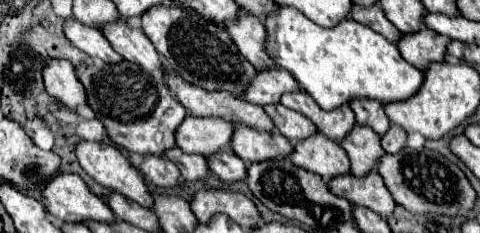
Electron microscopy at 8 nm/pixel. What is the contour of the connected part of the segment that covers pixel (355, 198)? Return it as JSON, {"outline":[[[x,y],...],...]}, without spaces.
{"outline":[[[370,173],[364,179],[358,179],[354,175],[340,175],[328,183],[330,191],[338,197],[348,199],[352,205],[362,205],[378,213],[380,217],[388,217],[394,213],[396,203],[392,201],[392,195],[388,193],[382,177],[378,173]]]}

